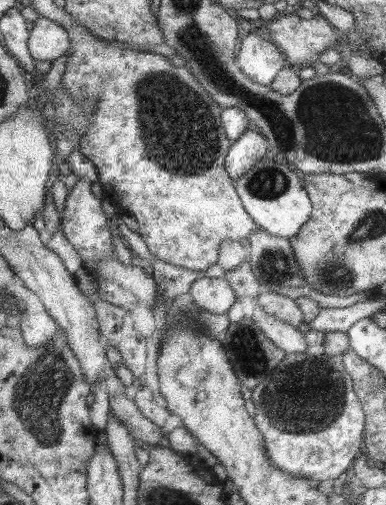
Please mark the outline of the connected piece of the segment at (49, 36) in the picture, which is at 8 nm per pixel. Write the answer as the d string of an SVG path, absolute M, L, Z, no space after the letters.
M42 16L33 21L27 40L27 49L33 59L50 62L65 54L69 47L68 33L58 23Z

